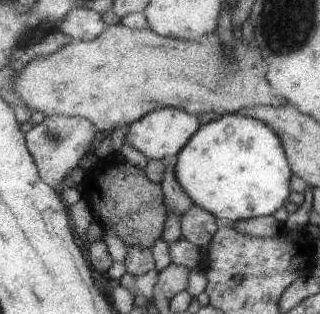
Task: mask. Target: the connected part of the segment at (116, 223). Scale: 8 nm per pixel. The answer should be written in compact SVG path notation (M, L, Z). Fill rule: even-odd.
M108 159L91 160L81 183L84 198L90 200L101 227L110 226L128 251L132 246L151 248L156 239L163 237L169 216L162 182L154 183L144 173L146 173L144 169L138 169L129 162L120 164L110 163Z

